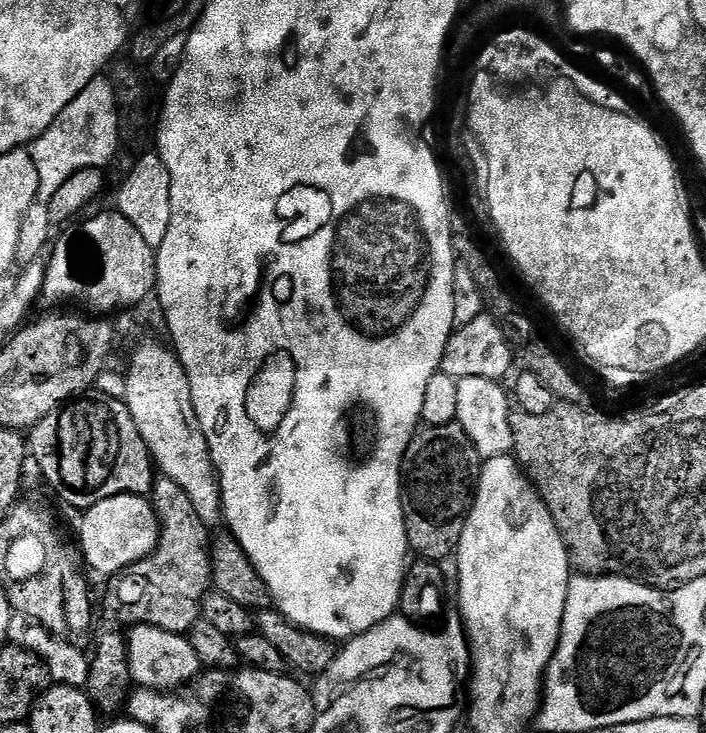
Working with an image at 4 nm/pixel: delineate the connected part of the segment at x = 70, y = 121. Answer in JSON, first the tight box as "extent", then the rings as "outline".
{"extent":[30,77,122,203],"outline":[[[105,77],[91,80],[78,98],[63,108],[62,114],[34,140],[30,146],[31,157],[38,171],[39,203],[47,203],[54,193],[78,169],[109,167],[122,140],[117,121],[117,108],[114,93]]]}

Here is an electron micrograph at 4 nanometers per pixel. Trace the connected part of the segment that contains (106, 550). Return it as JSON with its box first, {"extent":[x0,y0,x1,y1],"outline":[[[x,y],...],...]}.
{"extent":[80,495,160,578],"outline":[[[136,495],[108,497],[89,508],[80,516],[80,552],[84,555],[83,563],[93,568],[103,578],[111,578],[126,566],[146,558],[156,549],[160,541],[160,519],[152,506],[151,499]]]}

